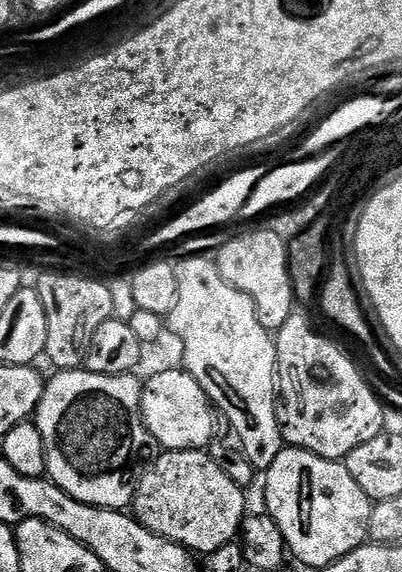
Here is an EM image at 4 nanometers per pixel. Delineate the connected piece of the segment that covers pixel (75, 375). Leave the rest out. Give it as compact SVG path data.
M87 368L79 370L61 370L53 373L53 378L47 379L44 387L44 395L38 404L34 421L38 432L42 432L42 440L46 444L46 471L47 477L58 488L62 488L70 496L74 496L74 500L78 500L82 504L90 504L91 506L101 506L107 510L123 510L127 511L129 507L135 503L136 489L140 487L140 475L144 473L146 467L153 461L154 443L152 434L146 428L144 417L140 411L140 391L142 389L141 379L136 379L135 373L130 374L115 374L114 376L106 376L98 372L90 372Z

